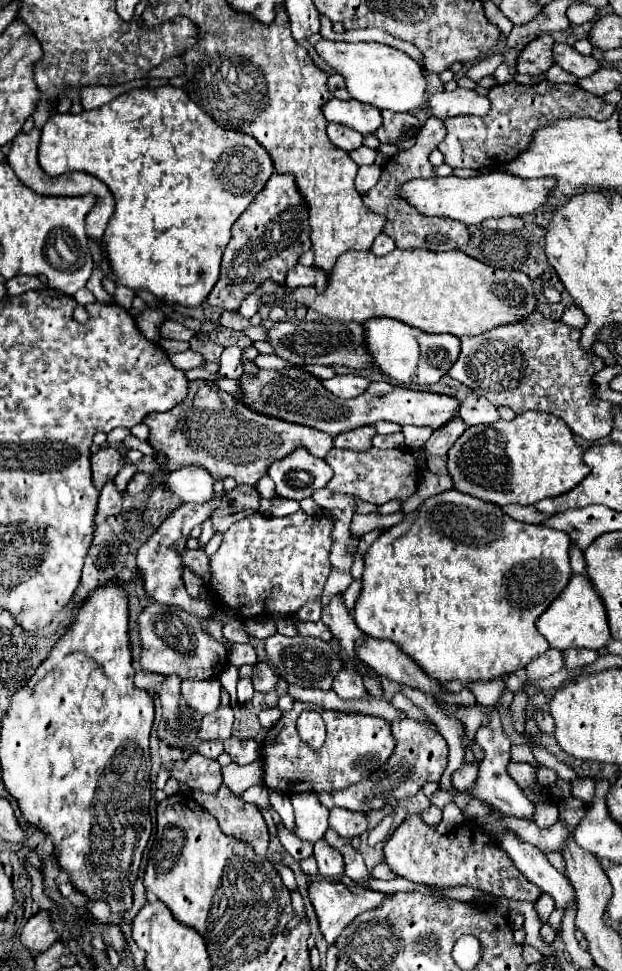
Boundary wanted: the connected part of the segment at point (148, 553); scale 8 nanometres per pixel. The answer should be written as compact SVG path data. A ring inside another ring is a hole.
M225 490L221 494L215 493L211 502L205 504L183 503L179 506L179 510L175 510L161 524L161 528L139 548L137 566L143 570L143 586L145 586L145 596L147 598L151 598L155 602L161 602L161 604L167 604L167 606L177 606L181 610L187 610L189 614L199 614L199 616L211 616L213 614L213 610L215 610L213 604L197 602L185 592L185 586L183 586L183 580L181 580L183 564L181 564L179 552L185 548L185 540L187 540L190 532L196 526L199 526L205 518L212 515L221 504L225 494L227 494Z

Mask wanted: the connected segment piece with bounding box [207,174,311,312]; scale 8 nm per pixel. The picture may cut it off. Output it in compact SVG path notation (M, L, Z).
M273 174L267 180L267 186L257 194L255 202L247 208L239 222L235 222L233 238L227 244L225 258L221 262L219 280L207 296L207 304L237 312L241 302L265 280L273 280L275 284L285 288L287 270L293 268L297 264L297 258L311 248L309 234L311 226L307 204L299 194L293 176Z

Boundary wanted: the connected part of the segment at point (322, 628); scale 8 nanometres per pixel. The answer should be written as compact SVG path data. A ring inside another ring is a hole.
M293 618L293 624L297 626L297 632L299 636L313 636L313 638L321 638L321 640L331 640L331 632L327 630L327 626L317 620L317 622L305 622L305 620L295 620Z

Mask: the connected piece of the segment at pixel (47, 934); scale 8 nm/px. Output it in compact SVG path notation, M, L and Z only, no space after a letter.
M41 910L35 916L29 918L29 922L23 926L21 932L21 944L33 952L33 954L41 954L45 952L53 942L57 940L57 934L53 930L49 912Z

